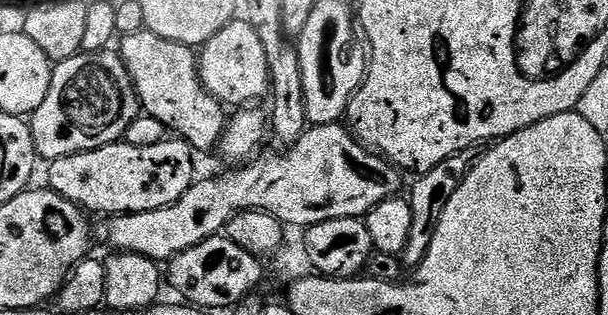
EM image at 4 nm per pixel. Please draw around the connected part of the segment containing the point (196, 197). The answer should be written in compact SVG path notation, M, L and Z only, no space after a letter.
M345 125L310 126L296 140L296 144L283 149L282 154L259 153L253 160L230 168L227 174L219 178L206 178L195 181L193 186L172 204L164 208L156 208L148 212L135 214L115 214L107 217L106 242L111 251L136 252L140 256L148 256L159 264L169 263L180 252L188 248L196 248L209 238L219 237L226 226L236 215L245 210L262 210L278 218L285 225L300 225L305 228L320 224L324 220L340 220L341 218L365 219L376 204L385 198L393 198L399 193L403 175L399 167L383 158L381 153L367 148Z

